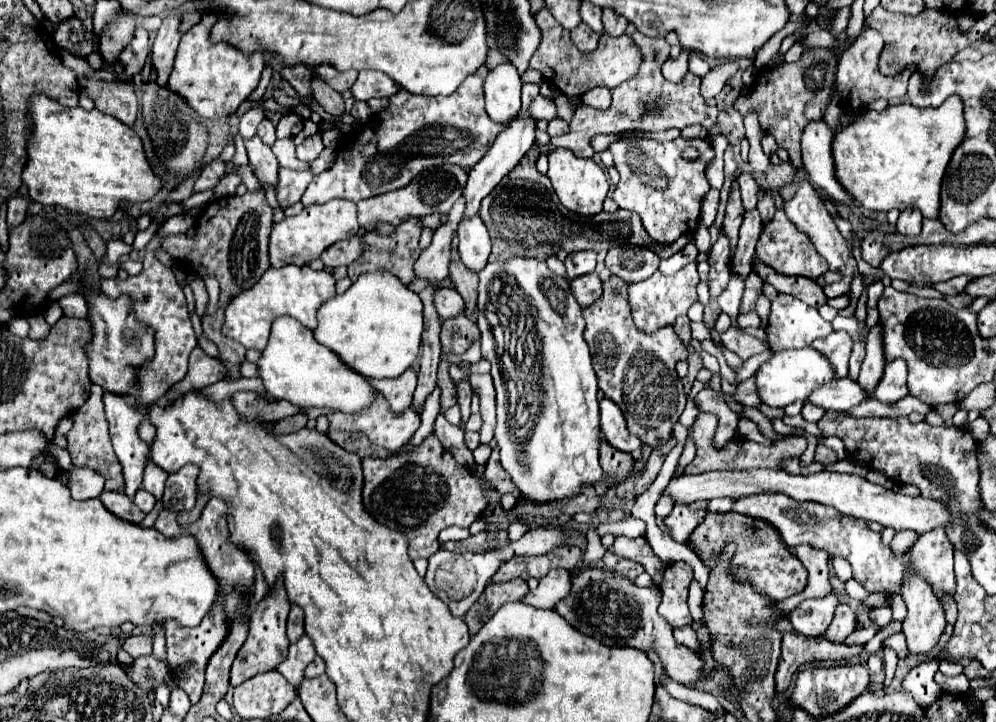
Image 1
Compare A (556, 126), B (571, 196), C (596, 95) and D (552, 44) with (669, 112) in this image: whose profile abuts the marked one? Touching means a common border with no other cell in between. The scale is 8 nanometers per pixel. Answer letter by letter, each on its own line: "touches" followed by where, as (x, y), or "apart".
A: touches (562, 133)
B: touches (571, 152)
C: touches (599, 108)
D: touches (638, 65)

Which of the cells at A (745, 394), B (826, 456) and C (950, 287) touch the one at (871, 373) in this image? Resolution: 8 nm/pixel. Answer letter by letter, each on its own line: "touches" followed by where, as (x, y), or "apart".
A: apart
B: apart
C: apart

